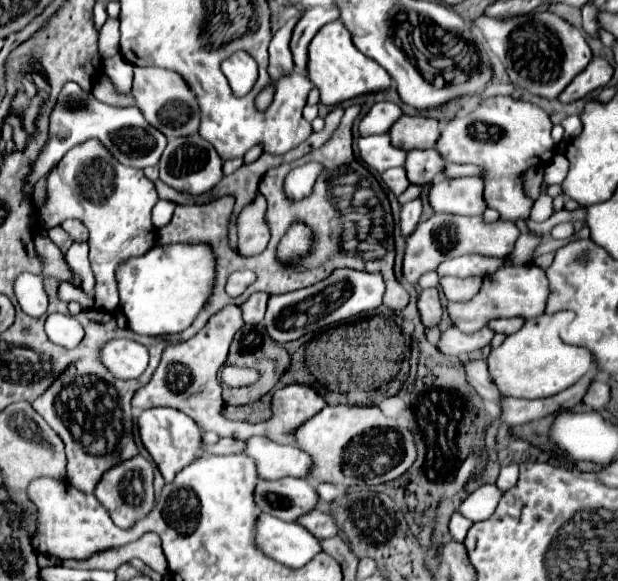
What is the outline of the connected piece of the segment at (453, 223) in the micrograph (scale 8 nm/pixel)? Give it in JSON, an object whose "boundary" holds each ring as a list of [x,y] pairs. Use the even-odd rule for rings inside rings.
{"boundary":[[[434,214],[426,222],[418,224],[418,228],[406,238],[406,250],[402,260],[402,276],[406,282],[416,284],[420,274],[426,270],[436,270],[436,266],[454,256],[462,254],[484,254],[484,256],[498,256],[506,258],[514,250],[514,242],[518,240],[520,230],[514,222],[496,220],[486,224],[482,216],[448,216],[448,214]]]}

